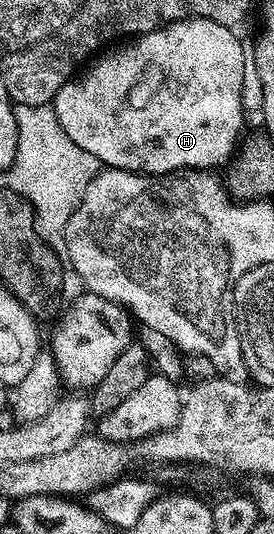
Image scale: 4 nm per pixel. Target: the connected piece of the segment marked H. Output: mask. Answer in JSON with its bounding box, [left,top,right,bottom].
[53,18,249,174]

